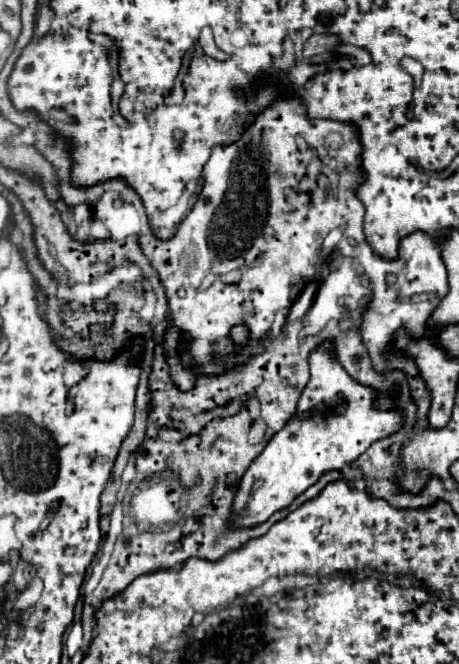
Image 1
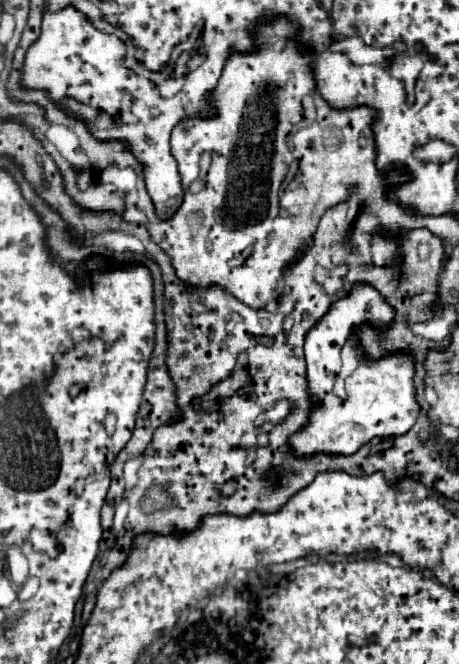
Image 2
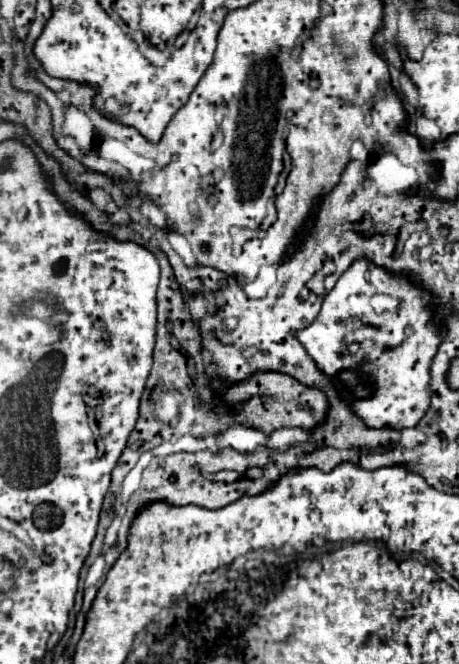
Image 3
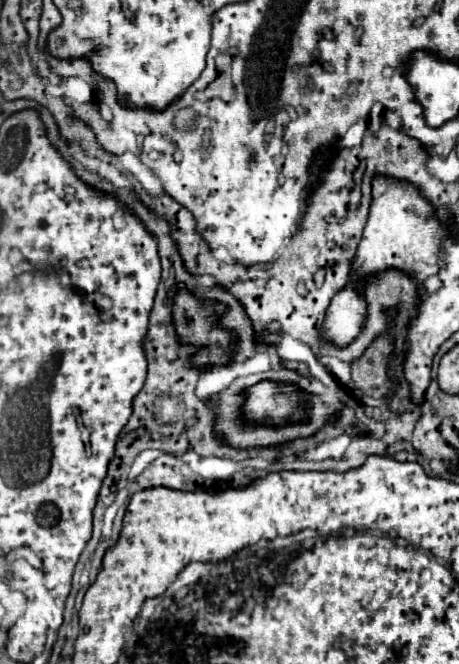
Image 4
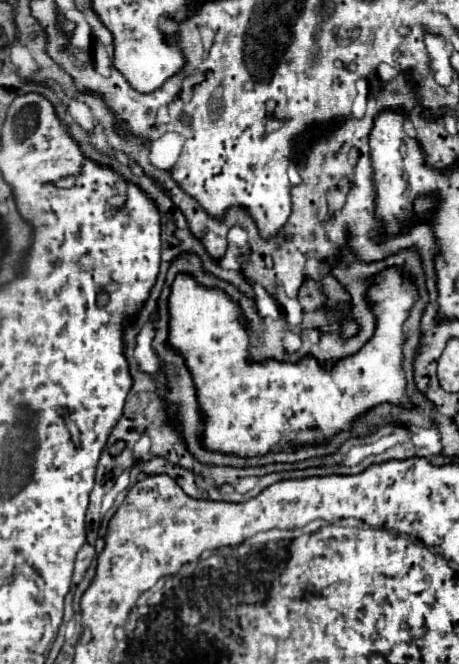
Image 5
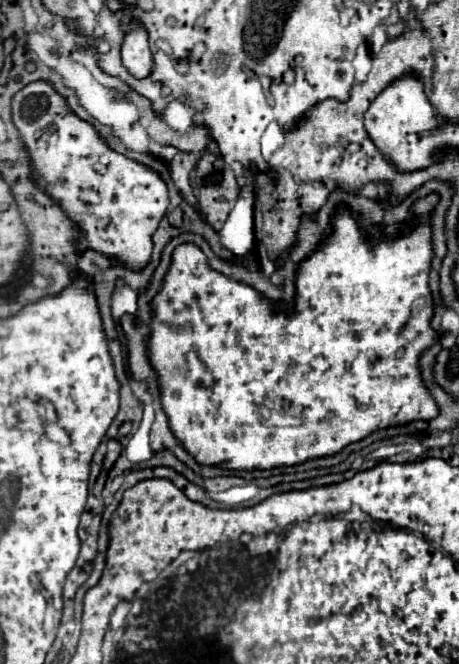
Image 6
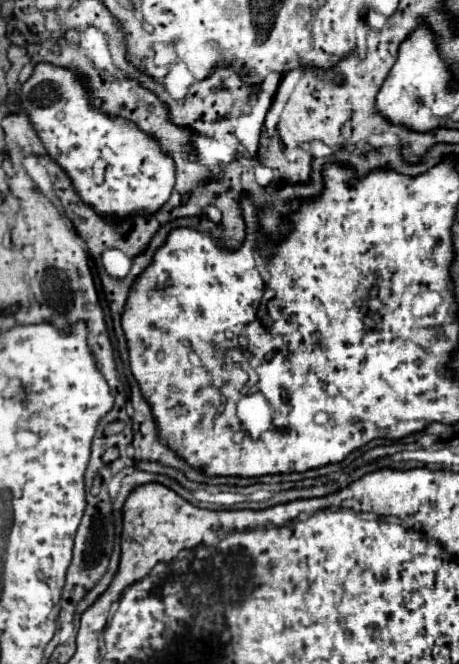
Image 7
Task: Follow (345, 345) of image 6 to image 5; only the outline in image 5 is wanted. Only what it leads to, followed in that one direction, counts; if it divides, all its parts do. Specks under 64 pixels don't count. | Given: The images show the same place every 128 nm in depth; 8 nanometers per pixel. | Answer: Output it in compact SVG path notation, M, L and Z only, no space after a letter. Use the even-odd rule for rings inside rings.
M386 268L372 276L366 302L376 318L374 336L352 356L340 358L332 368L322 366L314 356L306 354L298 362L252 362L248 354L250 332L242 320L240 306L222 290L206 288L194 280L190 274L178 274L168 298L168 346L182 354L184 364L192 376L200 412L204 416L200 442L206 450L218 454L236 454L242 458L264 456L270 452L294 452L300 446L326 444L338 432L350 430L352 422L364 416L378 404L394 404L402 408L412 408L410 396L406 392L406 376L402 370L402 346L406 340L404 320L410 308L418 300L418 286L414 278L408 278L398 268Z

